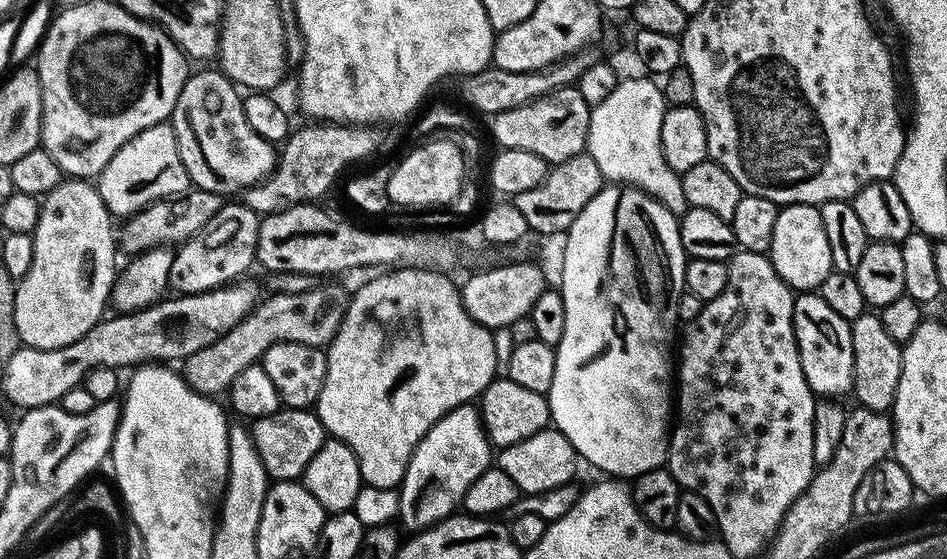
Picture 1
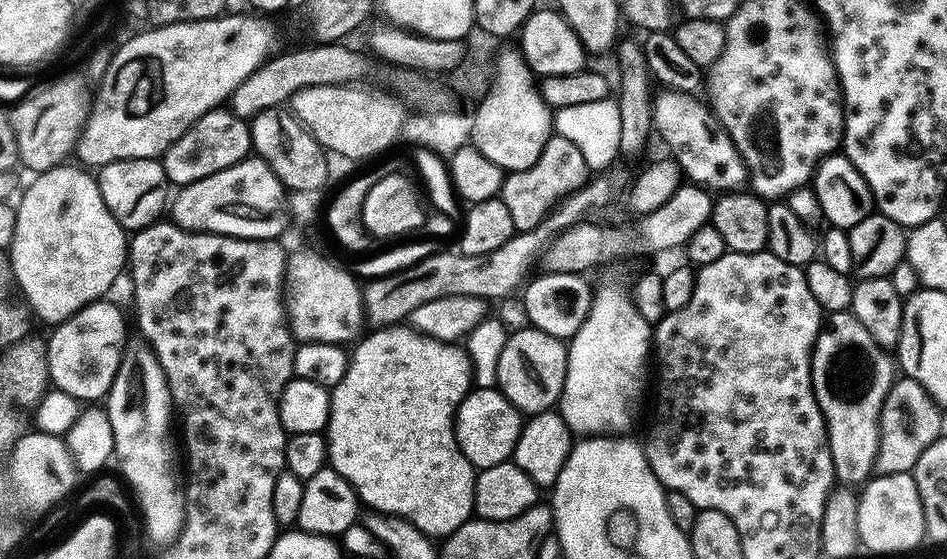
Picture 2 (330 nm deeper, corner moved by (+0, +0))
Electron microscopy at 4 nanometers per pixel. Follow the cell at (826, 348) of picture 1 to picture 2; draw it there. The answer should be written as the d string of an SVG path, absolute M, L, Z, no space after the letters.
M851 311L831 313L812 347L812 389L828 425L832 465L841 485L863 485L876 467L880 415L894 383L894 360L888 356L889 349L879 344Z

